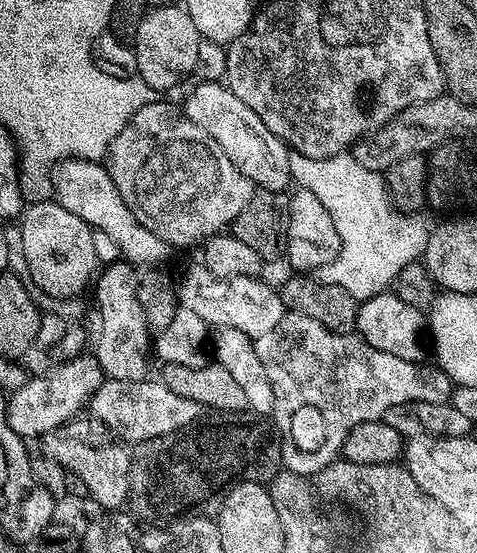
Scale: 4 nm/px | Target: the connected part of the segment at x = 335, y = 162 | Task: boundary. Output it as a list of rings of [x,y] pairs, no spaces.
[[[292,151],[290,153],[290,175],[299,188],[311,191],[326,211],[330,211],[330,219],[334,219],[334,228],[338,231],[340,250],[338,255],[318,271],[319,276],[326,283],[334,283],[356,298],[357,302],[365,301],[376,293],[383,293],[395,282],[398,271],[406,267],[411,261],[420,261],[424,256],[424,248],[428,246],[430,225],[420,218],[419,212],[405,213],[398,211],[393,205],[388,187],[384,184],[383,176],[370,167],[362,167],[358,159],[348,153],[339,153],[330,159],[310,159],[306,155]]]

